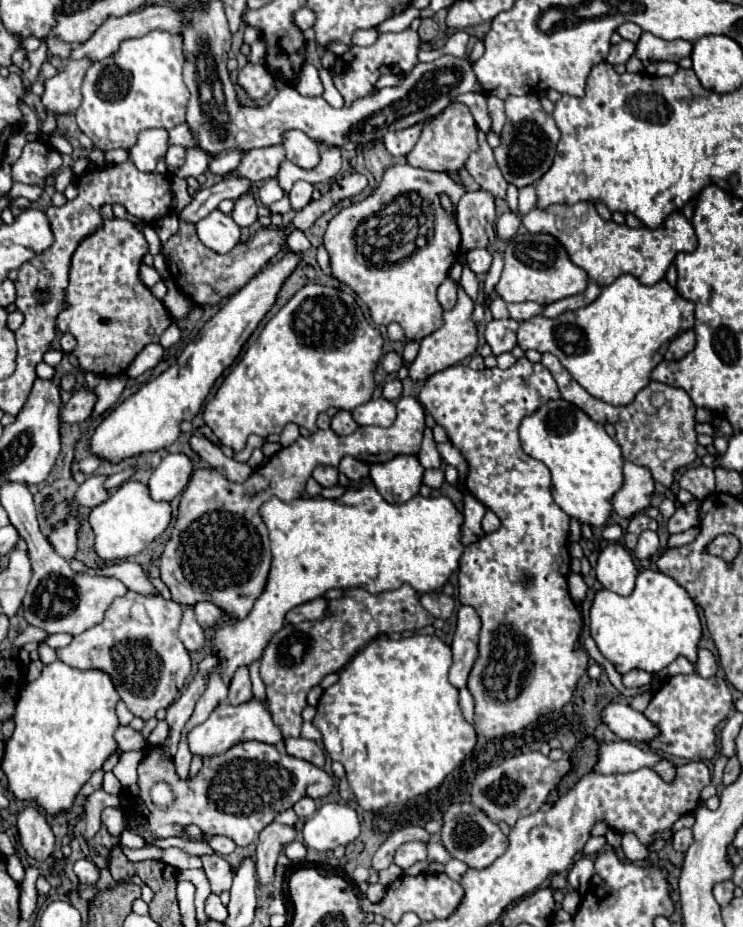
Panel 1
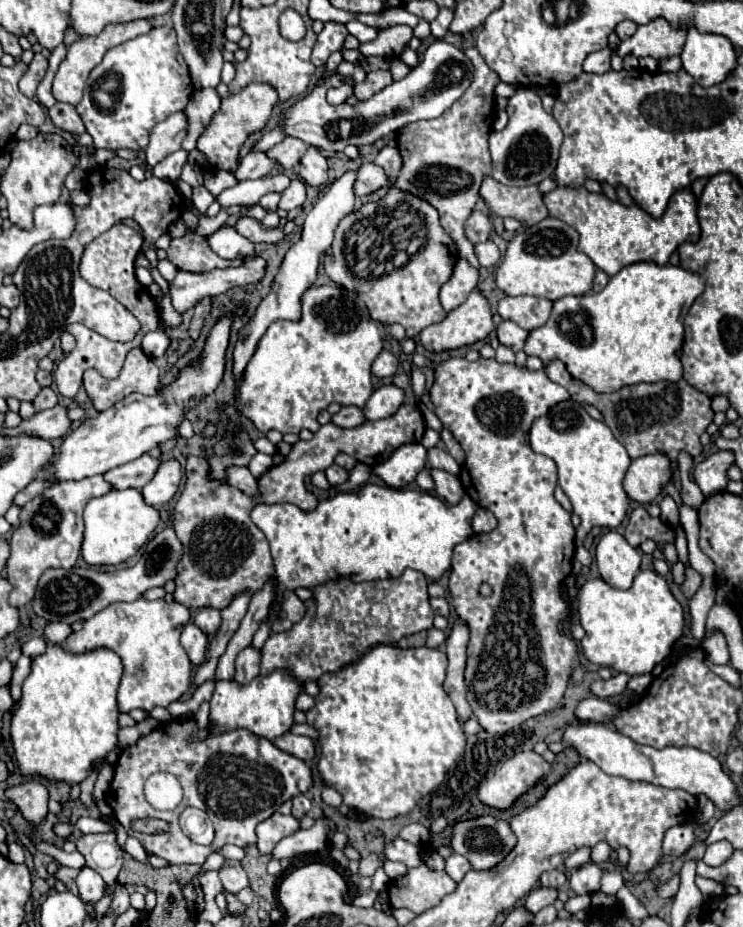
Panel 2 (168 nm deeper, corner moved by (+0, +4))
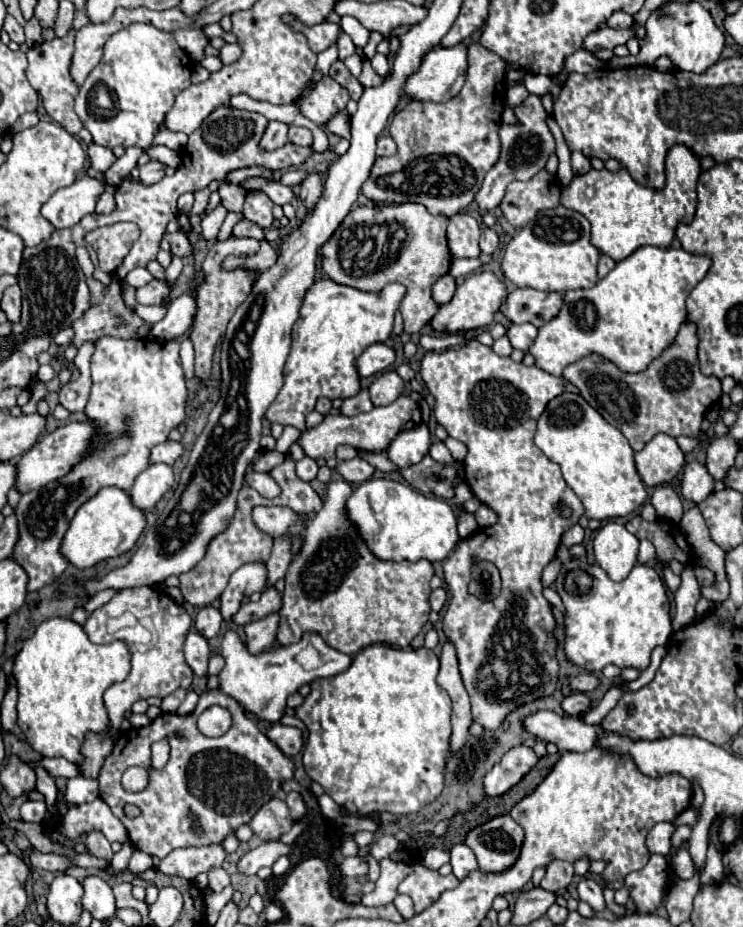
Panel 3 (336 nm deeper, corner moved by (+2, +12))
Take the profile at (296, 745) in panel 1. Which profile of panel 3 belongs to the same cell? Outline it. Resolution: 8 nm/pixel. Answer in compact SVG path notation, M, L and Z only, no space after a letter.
M274 723L266 735L288 757L294 757L302 751L302 745L304 745L302 731L296 727L286 727L282 723Z

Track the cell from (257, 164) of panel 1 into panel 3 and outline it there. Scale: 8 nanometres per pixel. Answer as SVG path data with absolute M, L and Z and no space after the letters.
M290 127L288 131L288 141L294 143L294 145L302 145L302 147L308 147L312 145L312 131L306 129L306 127Z

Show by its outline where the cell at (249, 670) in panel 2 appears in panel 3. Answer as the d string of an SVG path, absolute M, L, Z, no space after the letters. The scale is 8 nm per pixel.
M272 613L272 615L266 615L260 621L254 621L254 623L244 625L246 645L248 645L248 649L252 653L260 653L266 647L272 647L274 645L276 633L278 633L278 621L280 621L280 615L278 613Z

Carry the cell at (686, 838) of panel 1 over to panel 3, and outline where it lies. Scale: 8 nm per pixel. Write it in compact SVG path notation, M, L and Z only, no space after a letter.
M658 823L646 837L646 847L650 853L668 855L670 853L670 837L674 833L674 823Z

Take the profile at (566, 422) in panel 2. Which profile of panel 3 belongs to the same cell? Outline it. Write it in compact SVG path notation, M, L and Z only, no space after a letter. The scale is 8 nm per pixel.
M562 393L548 403L538 419L534 441L550 461L560 465L564 481L580 497L588 519L606 521L626 517L648 499L628 439L578 393Z

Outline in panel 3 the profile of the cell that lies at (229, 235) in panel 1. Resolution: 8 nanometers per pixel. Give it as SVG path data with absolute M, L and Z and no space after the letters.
M230 237L226 241L214 241L210 245L210 251L208 251L208 257L204 259L202 263L202 269L204 269L204 275L206 275L206 283L198 289L196 293L196 303L198 303L198 313L194 317L194 325L190 329L190 339L194 343L194 349L196 349L196 377L206 381L210 379L210 373L212 373L212 355L214 355L214 349L216 349L216 343L220 341L220 337L224 335L226 331L226 325L230 321L230 317L234 315L234 311L238 309L238 305L248 297L258 273L252 273L248 269L234 269L234 271L224 271L222 269L222 261L228 257L228 255L236 255L236 257L250 257L258 251L260 243L256 239L236 239L236 237Z

